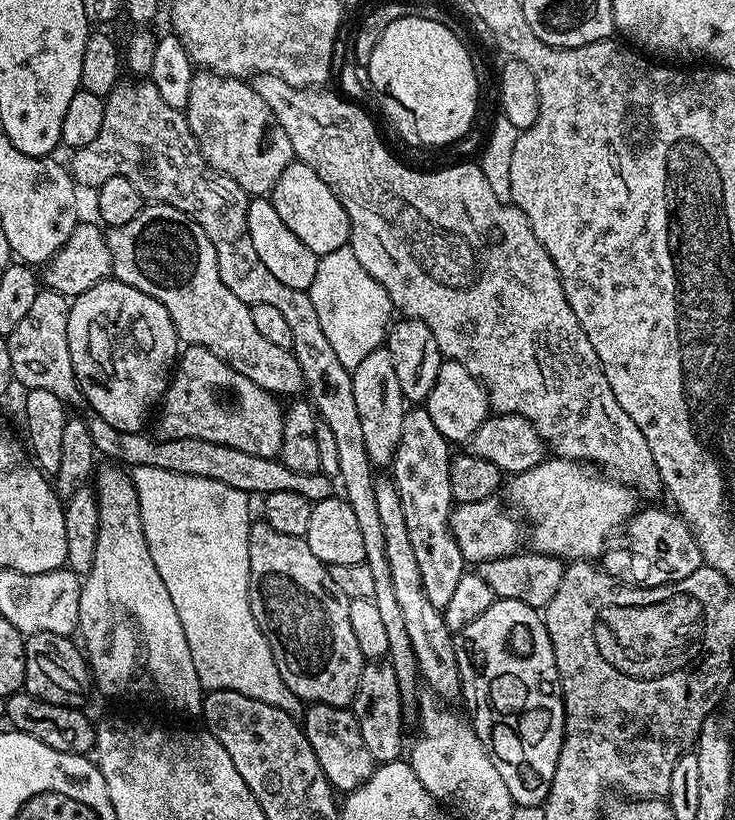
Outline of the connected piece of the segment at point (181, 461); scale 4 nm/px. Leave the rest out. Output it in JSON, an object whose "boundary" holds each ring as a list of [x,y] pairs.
{"boundary":[[[44,288],[42,291],[36,295],[34,298],[34,303],[30,305],[30,310],[24,317],[22,318],[22,322],[18,322],[18,326],[14,326],[14,330],[12,333],[6,338],[8,342],[8,349],[10,350],[10,366],[12,367],[12,379],[15,381],[17,385],[24,384],[23,387],[25,389],[29,388],[37,388],[38,390],[50,390],[50,394],[58,394],[58,398],[62,403],[65,404],[75,415],[81,416],[83,420],[86,422],[86,430],[90,430],[90,438],[94,442],[94,446],[96,447],[97,453],[101,457],[104,456],[105,461],[111,462],[116,466],[127,466],[129,469],[137,468],[138,466],[158,466],[158,470],[170,470],[174,474],[190,474],[194,478],[214,478],[214,482],[223,482],[225,486],[234,486],[234,490],[242,490],[243,492],[249,494],[255,494],[257,492],[260,498],[269,496],[270,494],[274,494],[278,490],[290,490],[292,494],[302,494],[302,498],[306,498],[307,500],[311,500],[313,502],[317,500],[325,500],[326,498],[330,498],[334,494],[334,480],[331,476],[324,475],[323,472],[315,472],[314,474],[297,474],[294,470],[290,470],[290,466],[286,466],[285,464],[280,463],[279,459],[276,458],[258,458],[254,454],[246,454],[246,450],[234,450],[234,446],[222,446],[218,442],[206,442],[202,438],[174,438],[173,440],[162,440],[159,438],[153,438],[151,440],[150,437],[144,436],[145,433],[143,431],[138,432],[123,432],[122,430],[118,430],[114,426],[110,426],[110,422],[106,422],[106,418],[102,418],[99,416],[96,411],[88,405],[87,398],[82,394],[82,390],[80,389],[80,384],[76,380],[76,375],[74,374],[74,362],[70,362],[70,346],[68,345],[68,309],[70,307],[69,297],[63,296],[62,294],[58,294],[54,290],[50,290],[49,288]]]}

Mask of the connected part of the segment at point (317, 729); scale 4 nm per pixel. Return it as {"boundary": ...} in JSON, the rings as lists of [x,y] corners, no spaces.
{"boundary":[[[308,704],[302,717],[302,727],[314,754],[318,758],[318,766],[322,766],[322,774],[326,774],[328,783],[337,793],[347,794],[362,786],[370,778],[370,774],[377,768],[375,760],[370,758],[370,750],[362,742],[362,730],[358,730],[358,718],[355,712],[348,708],[335,708],[325,704]]]}

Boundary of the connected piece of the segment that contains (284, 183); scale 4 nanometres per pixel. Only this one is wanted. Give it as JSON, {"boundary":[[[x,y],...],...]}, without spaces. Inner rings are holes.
{"boundary":[[[299,162],[286,166],[286,170],[282,170],[282,178],[278,178],[272,187],[270,199],[282,222],[286,222],[286,226],[304,245],[310,246],[316,257],[330,254],[348,244],[350,218],[342,202],[338,202],[334,190],[330,190],[330,186],[326,186],[326,182],[322,182],[310,166]]]}

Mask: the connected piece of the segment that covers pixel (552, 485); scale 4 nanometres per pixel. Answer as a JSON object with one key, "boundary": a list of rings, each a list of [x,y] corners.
{"boundary":[[[545,458],[538,466],[515,473],[509,480],[512,481],[509,484],[507,481],[506,484],[509,500],[507,503],[523,517],[526,524],[526,519],[528,519],[531,551],[541,552],[547,556],[556,556],[565,562],[595,561],[605,551],[608,535],[615,528],[623,529],[638,511],[638,504],[636,504],[638,496],[633,489],[618,480],[613,480],[611,476],[588,462],[567,458]]]}

